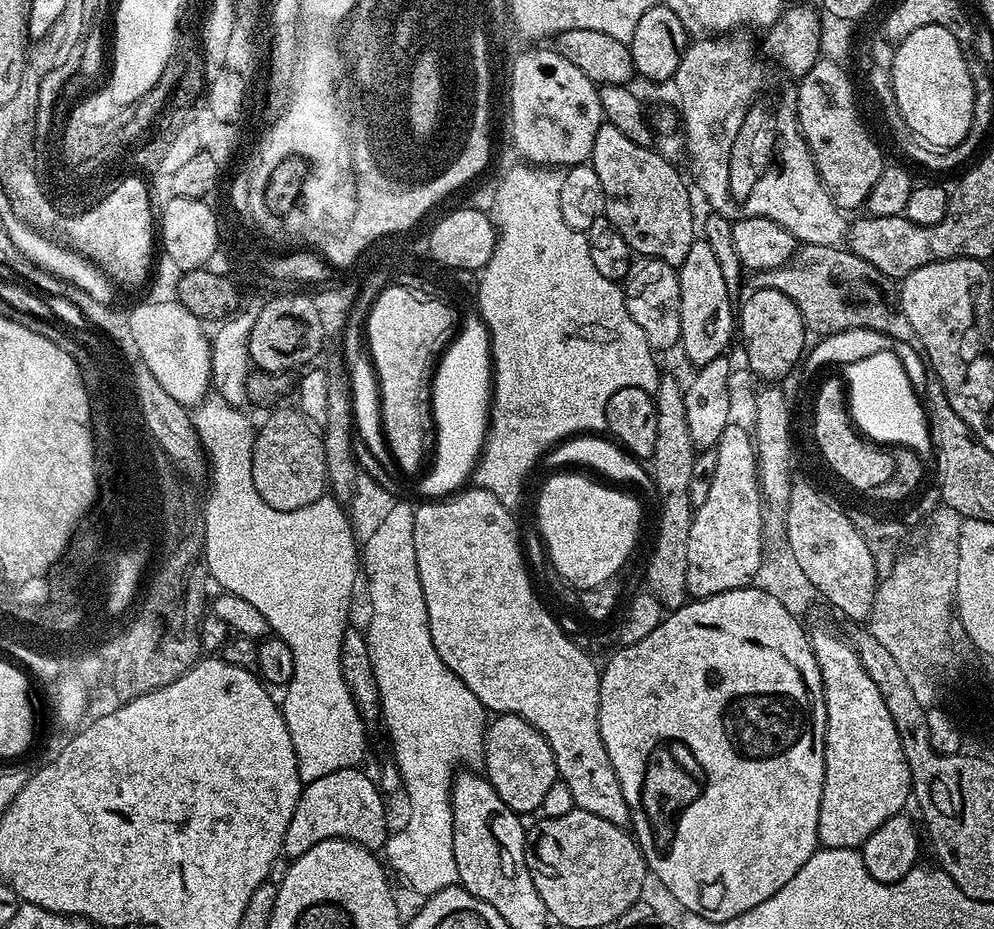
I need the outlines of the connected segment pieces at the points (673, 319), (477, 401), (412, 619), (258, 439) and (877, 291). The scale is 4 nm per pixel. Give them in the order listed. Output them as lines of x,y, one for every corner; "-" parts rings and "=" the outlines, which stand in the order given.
639,257
635,259
631,265
628,274
624,279
624,301
630,316
638,326
642,328
642,332
646,334
647,342
653,348
653,351
660,352
679,343
681,336
681,284
679,271
661,259
652,257
=
472,314
465,318
461,328
459,325
450,343
443,349
432,378
432,419
436,425
436,446
430,467
419,477
420,492
424,498
450,496
469,483
484,447
484,438
488,435
492,385
490,333
479,315
=
393,503
390,515
381,522
378,530
374,530
374,534
370,534
368,540
363,541
362,576
368,579
366,593
373,608
366,635
374,678
378,682
382,724
388,727
388,736
392,739
392,758
400,770
402,792
408,795
408,821
404,828
397,832
395,829
389,835
382,852
387,867
393,873
396,871
420,898
427,898
453,887
458,880
452,841
452,781
457,771
456,764
463,760
479,761
483,757
486,709
468,689
466,682
462,682
458,674
454,674
454,670
450,670
450,666
438,658
438,650
434,650
426,618
426,598
422,598
418,562
414,558
414,522
406,505
=
277,407
272,417
264,425
257,427
252,441
252,473
254,474
254,490
262,494
262,502
266,506
274,506
274,510
298,510
302,506
310,506
318,497
325,495
329,487
326,462
326,450
321,433
316,433
302,411
292,408
=
800,244
782,266
755,273
754,280
755,287
782,290
782,294
798,306
805,329
809,333
817,332
817,337
862,327
889,336
897,345
916,344
910,318
906,318
899,303
894,302
893,297
891,300
884,289
885,276
847,247

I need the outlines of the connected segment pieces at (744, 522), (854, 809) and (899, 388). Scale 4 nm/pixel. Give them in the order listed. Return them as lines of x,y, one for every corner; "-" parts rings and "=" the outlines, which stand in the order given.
729,422
722,430
722,438
716,443
718,463
714,478
710,478
710,494
701,508
692,513
693,525
690,526
689,566
686,570
687,595
703,598
722,594
726,590
747,588
755,581
758,568
766,559
764,553
764,506
760,495
760,478
756,474
756,441
753,433
748,432
737,422
=
824,628
811,629
812,653
820,667
824,683
824,705
826,706
826,734
824,735
824,781
822,802
818,810
818,838
825,848
859,849
891,816
905,811
904,803
912,796
912,771
904,756
904,747
898,738
894,718
874,686
874,678
866,674
860,655
847,639
835,636
=
885,351
871,354
862,361
849,364
846,368
846,399
850,405
852,419
857,428
870,440
875,440
884,446
900,445
908,447
921,458
933,455
932,435
928,432
928,418
918,392
912,389
912,380
904,369
904,364
895,356
895,351

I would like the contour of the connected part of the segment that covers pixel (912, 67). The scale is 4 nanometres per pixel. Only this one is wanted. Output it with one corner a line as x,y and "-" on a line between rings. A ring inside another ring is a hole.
931,24
899,41
893,54
892,80
898,110
914,134
940,145
960,144
972,125
974,86
963,47
950,30

